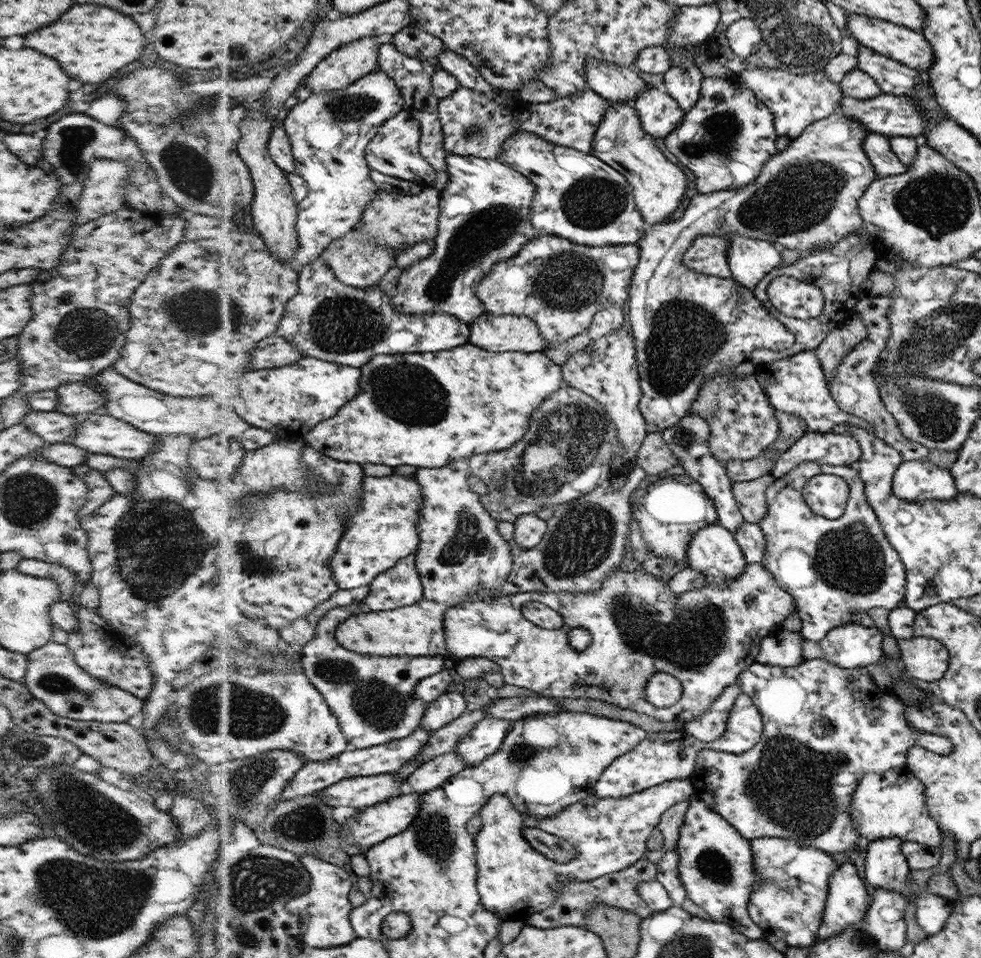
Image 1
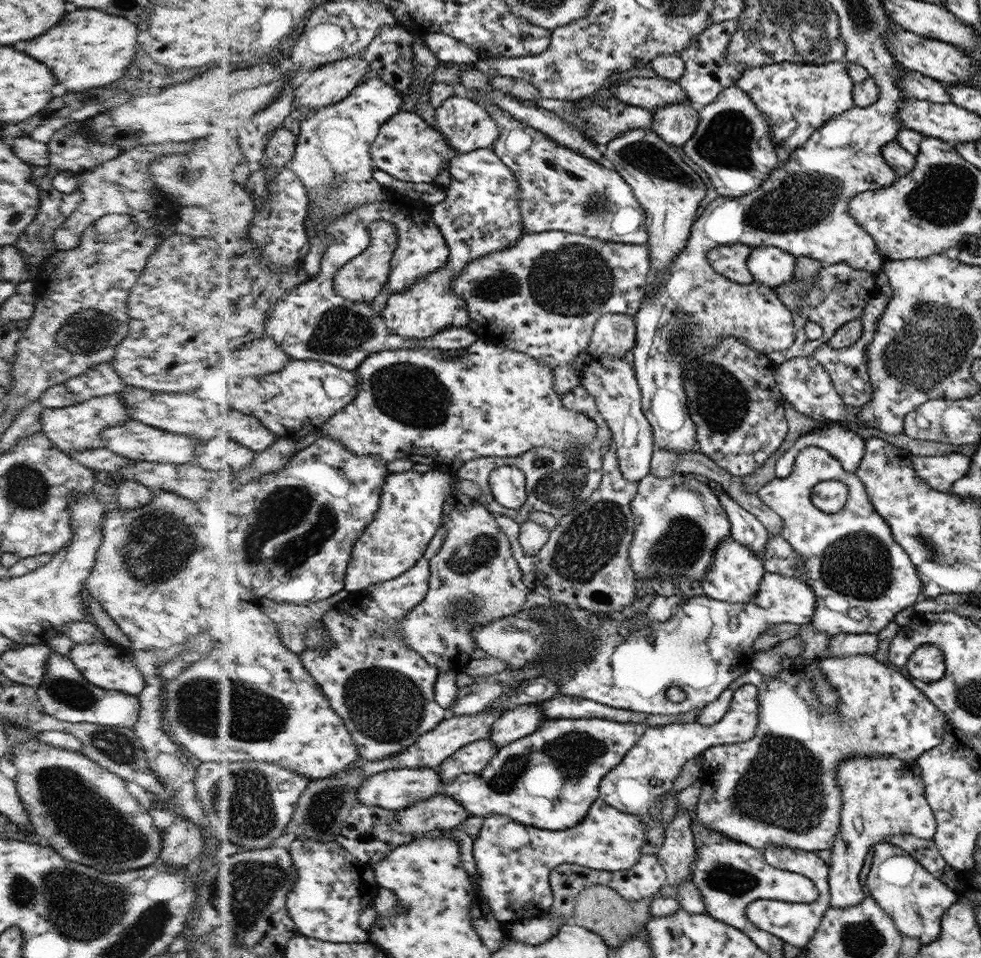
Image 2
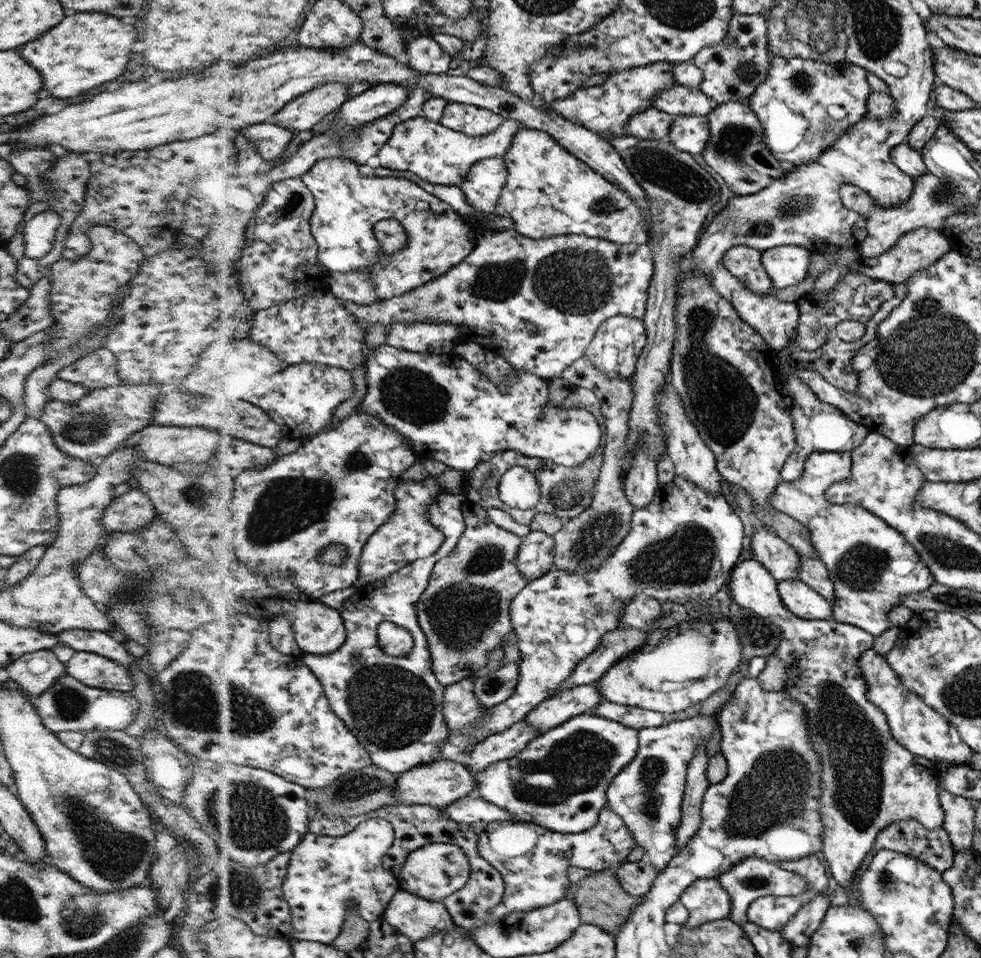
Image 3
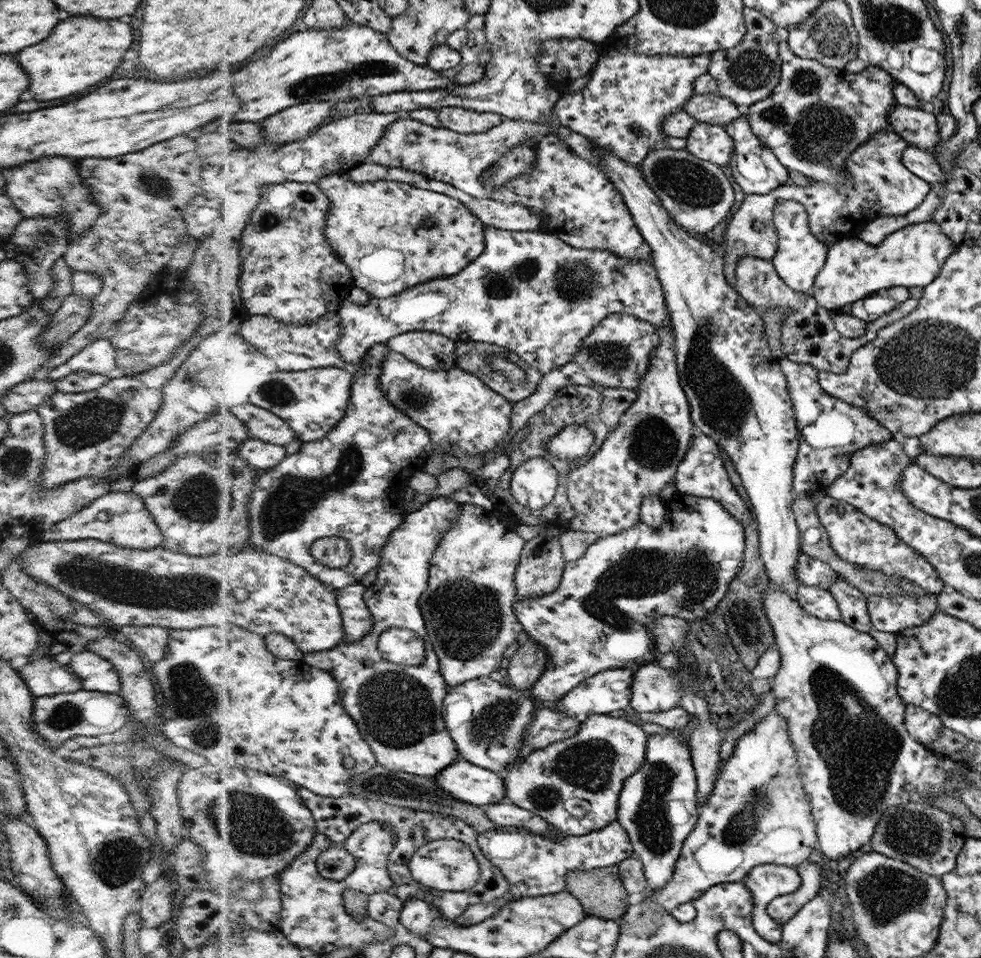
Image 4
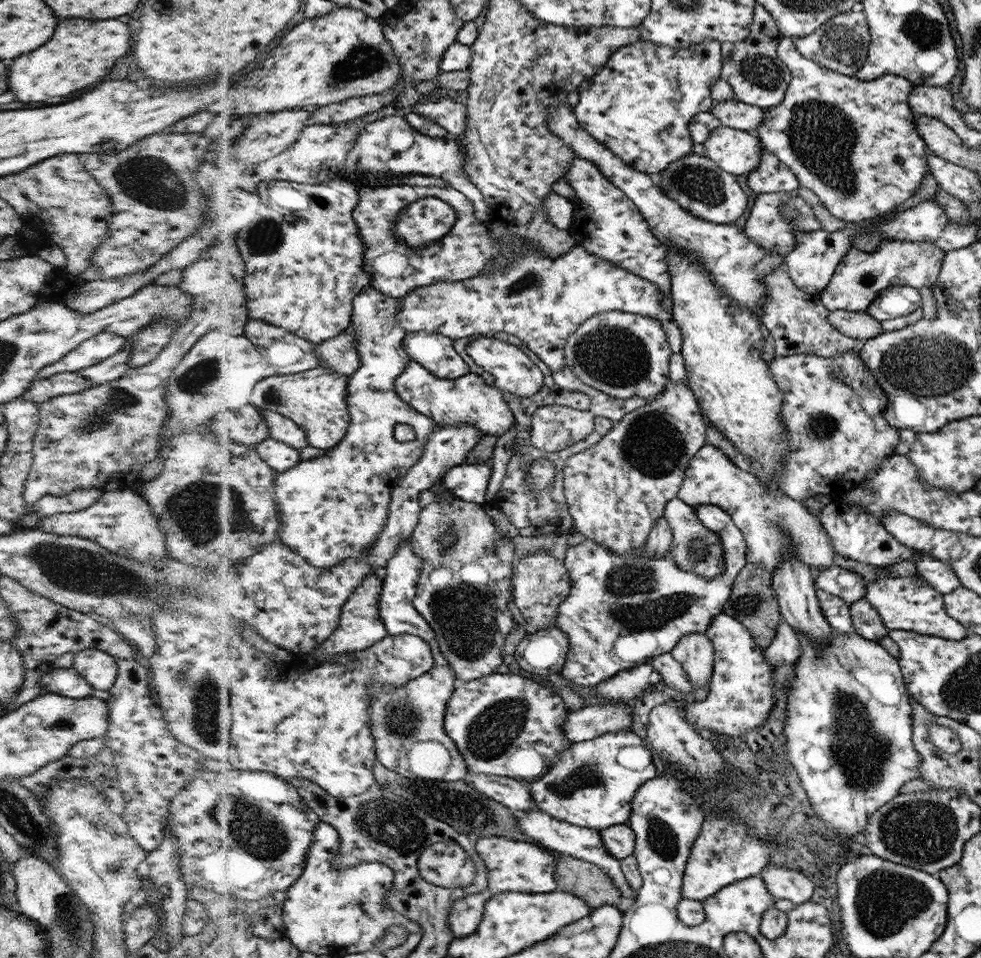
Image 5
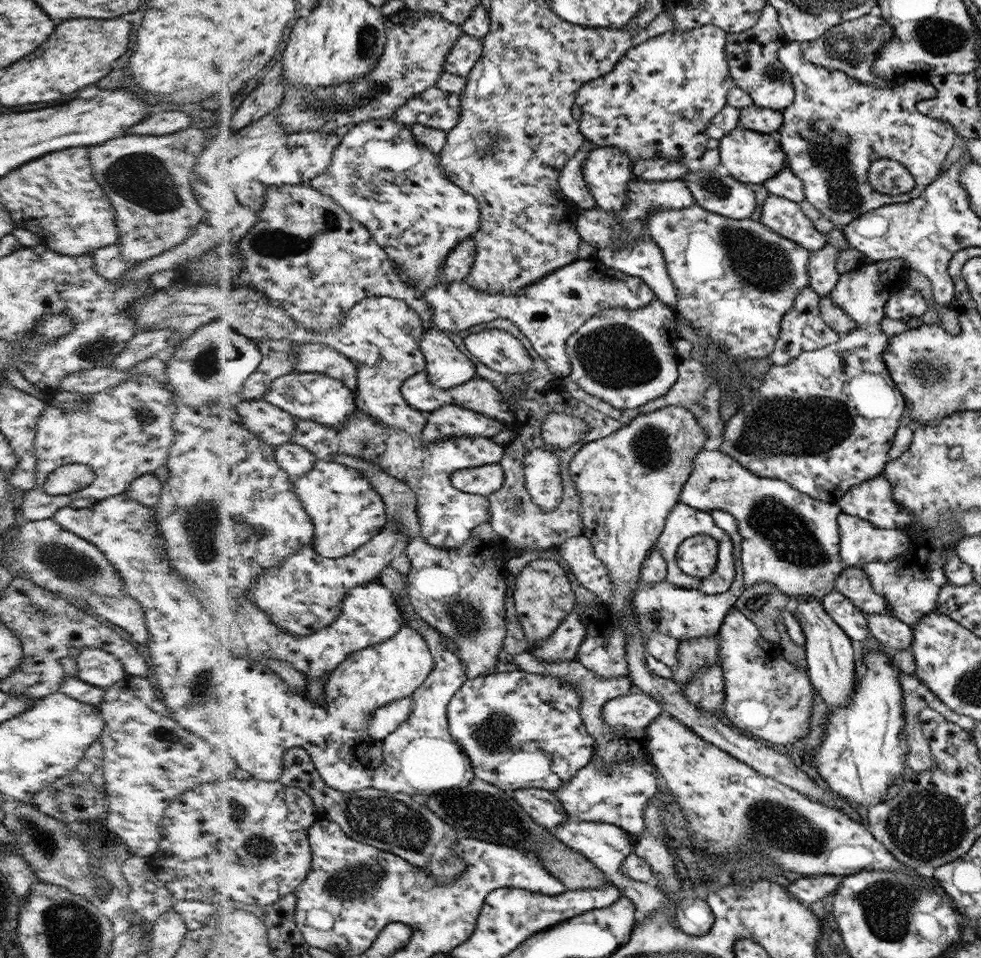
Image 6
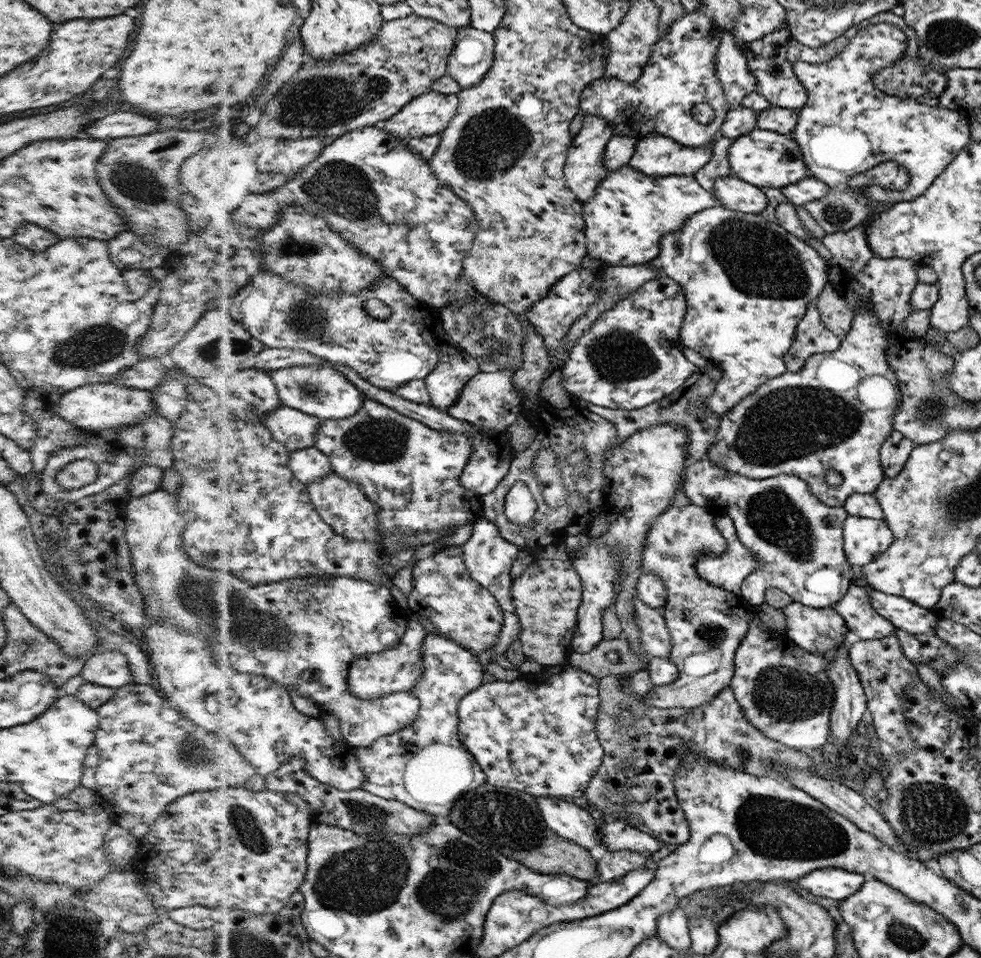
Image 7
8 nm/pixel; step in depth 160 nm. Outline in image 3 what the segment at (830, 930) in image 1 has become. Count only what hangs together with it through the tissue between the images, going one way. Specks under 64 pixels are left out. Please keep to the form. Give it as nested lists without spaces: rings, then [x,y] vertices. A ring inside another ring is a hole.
[[[754,558],[736,564],[728,580],[728,588],[736,604],[768,618],[783,632],[776,654],[784,661],[787,670],[784,690],[807,710],[811,744],[815,748],[816,756],[820,756],[823,770],[823,794],[818,800],[823,805],[822,853],[837,884],[850,892],[852,876],[856,874],[864,856],[874,847],[879,832],[884,828],[909,818],[919,820],[920,824],[930,829],[943,826],[946,811],[940,801],[939,765],[936,761],[916,756],[911,750],[900,745],[892,733],[891,726],[888,725],[887,714],[874,701],[870,701],[870,697],[866,697],[870,685],[867,684],[866,676],[863,676],[862,668],[859,668],[858,660],[864,652],[874,648],[875,636],[872,633],[833,618],[810,621],[796,616],[779,598],[778,580],[774,574]]]

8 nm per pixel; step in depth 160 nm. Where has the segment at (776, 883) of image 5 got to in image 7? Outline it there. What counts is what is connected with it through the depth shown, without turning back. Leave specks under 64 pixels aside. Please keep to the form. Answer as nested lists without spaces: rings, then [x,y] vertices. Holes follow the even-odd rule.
[[[826,867],[809,872],[796,882],[814,896],[841,901],[854,895],[866,881],[864,881],[863,873],[848,872],[844,868]]]

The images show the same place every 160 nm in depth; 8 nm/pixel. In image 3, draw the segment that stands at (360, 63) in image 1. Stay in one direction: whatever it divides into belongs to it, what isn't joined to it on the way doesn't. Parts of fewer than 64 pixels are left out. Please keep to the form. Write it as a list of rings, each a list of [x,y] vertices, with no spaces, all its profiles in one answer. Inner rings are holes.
[[[339,82],[321,84],[314,91],[293,100],[277,114],[277,123],[294,132],[306,132],[320,124],[328,114],[341,110],[350,98],[349,85]]]

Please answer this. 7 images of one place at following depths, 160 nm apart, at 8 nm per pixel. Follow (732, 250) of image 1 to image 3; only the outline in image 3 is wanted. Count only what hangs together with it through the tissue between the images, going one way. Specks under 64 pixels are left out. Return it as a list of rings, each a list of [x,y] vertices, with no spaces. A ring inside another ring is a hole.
[[[783,245],[763,252],[763,266],[774,282],[774,288],[786,288],[806,280],[813,253],[802,245]]]

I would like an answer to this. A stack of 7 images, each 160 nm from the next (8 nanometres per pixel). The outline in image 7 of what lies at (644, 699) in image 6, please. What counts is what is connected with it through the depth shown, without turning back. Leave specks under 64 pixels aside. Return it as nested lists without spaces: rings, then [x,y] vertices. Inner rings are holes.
[[[690,504],[684,508],[671,506],[651,528],[647,535],[647,544],[643,547],[642,574],[658,575],[667,587],[667,603],[662,607],[661,615],[669,628],[673,647],[668,659],[678,665],[680,676],[670,686],[653,687],[647,696],[647,706],[651,710],[672,708],[696,708],[701,704],[710,703],[719,692],[730,686],[735,676],[735,656],[738,652],[743,636],[750,631],[752,624],[763,630],[774,629],[762,623],[756,615],[757,605],[748,604],[741,595],[732,593],[728,589],[720,588],[699,576],[696,564],[702,555],[720,556],[727,550],[727,539],[715,524],[715,517],[706,509]]]

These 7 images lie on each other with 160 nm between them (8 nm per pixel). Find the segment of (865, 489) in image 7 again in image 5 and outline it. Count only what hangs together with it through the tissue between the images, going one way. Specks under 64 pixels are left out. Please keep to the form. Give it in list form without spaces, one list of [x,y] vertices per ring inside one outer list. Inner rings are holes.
[[[884,240],[878,250],[864,252],[852,247],[843,262],[836,266],[826,290],[818,294],[823,305],[830,311],[846,310],[865,312],[868,306],[880,296],[882,290],[892,285],[911,285],[914,288],[930,287],[938,279],[940,266],[946,252],[928,242],[896,242]],[[858,350],[843,352],[837,358],[810,354],[774,357],[770,366],[772,377],[785,398],[781,415],[789,432],[789,452],[783,460],[783,470],[776,478],[780,480],[778,486],[788,496],[794,500],[810,499],[816,495],[831,495],[837,499],[860,485],[870,472],[880,468],[884,459],[895,454],[901,437],[899,429],[884,415],[887,393],[879,387],[866,365],[862,365]]]

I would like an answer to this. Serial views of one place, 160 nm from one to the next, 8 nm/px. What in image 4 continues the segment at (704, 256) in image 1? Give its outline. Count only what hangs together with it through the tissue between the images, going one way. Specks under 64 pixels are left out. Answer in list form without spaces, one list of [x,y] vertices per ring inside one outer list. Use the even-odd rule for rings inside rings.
[[[746,256],[746,258],[740,259],[739,266],[735,268],[733,275],[735,292],[744,298],[744,301],[747,301],[750,306],[758,309],[759,312],[766,312],[768,309],[777,307],[780,312],[788,314],[782,325],[784,335],[781,338],[782,350],[786,358],[801,364],[810,364],[819,371],[835,373],[836,375],[847,372],[854,352],[878,338],[880,330],[884,327],[892,324],[895,320],[903,319],[912,314],[919,307],[920,302],[920,300],[908,298],[906,302],[902,302],[902,306],[894,308],[890,314],[879,316],[868,324],[867,330],[862,336],[847,340],[835,328],[830,311],[819,305],[810,294],[796,292],[795,289],[790,288],[779,276],[779,272],[770,260]]]

